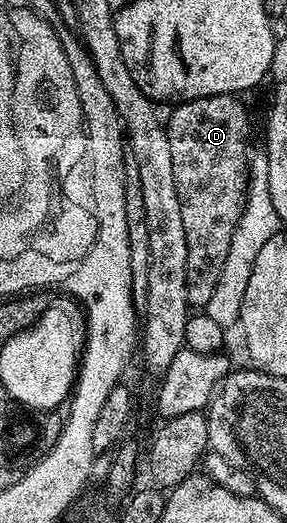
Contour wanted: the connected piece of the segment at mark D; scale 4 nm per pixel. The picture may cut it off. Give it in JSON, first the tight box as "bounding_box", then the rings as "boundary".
{"bounding_box":[165,95,250,309],"boundary":[[[209,95],[182,101],[165,120],[168,141],[172,145],[172,177],[176,177],[176,193],[180,197],[180,218],[184,220],[184,237],[188,240],[188,303],[191,308],[202,309],[216,293],[220,273],[236,225],[246,208],[246,190],[250,188],[250,115],[232,95]]]}

